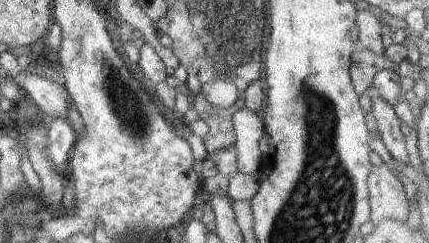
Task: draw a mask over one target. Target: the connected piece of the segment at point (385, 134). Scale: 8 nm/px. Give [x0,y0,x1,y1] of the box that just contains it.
[365,85,409,165]

